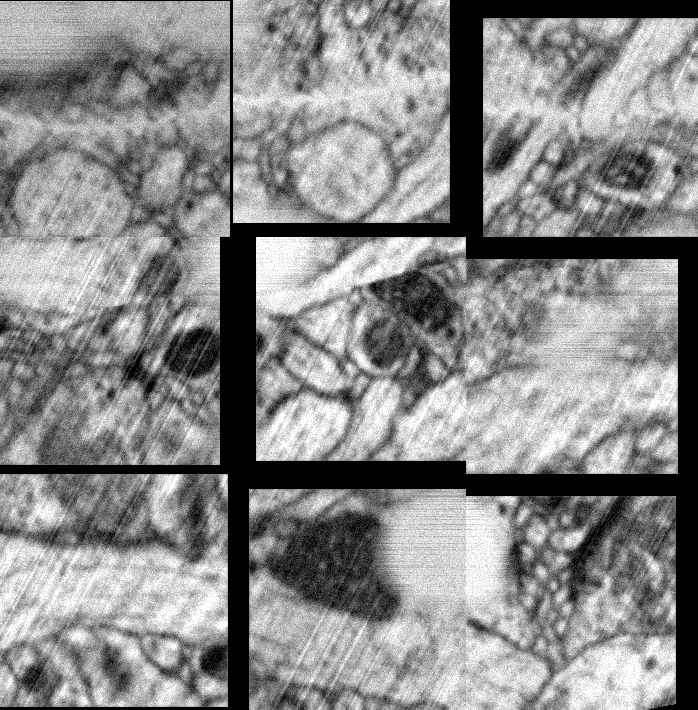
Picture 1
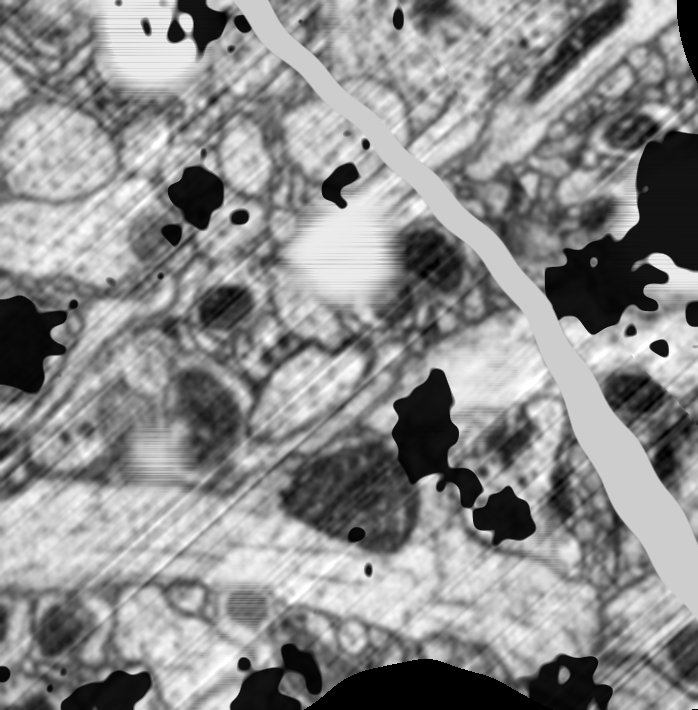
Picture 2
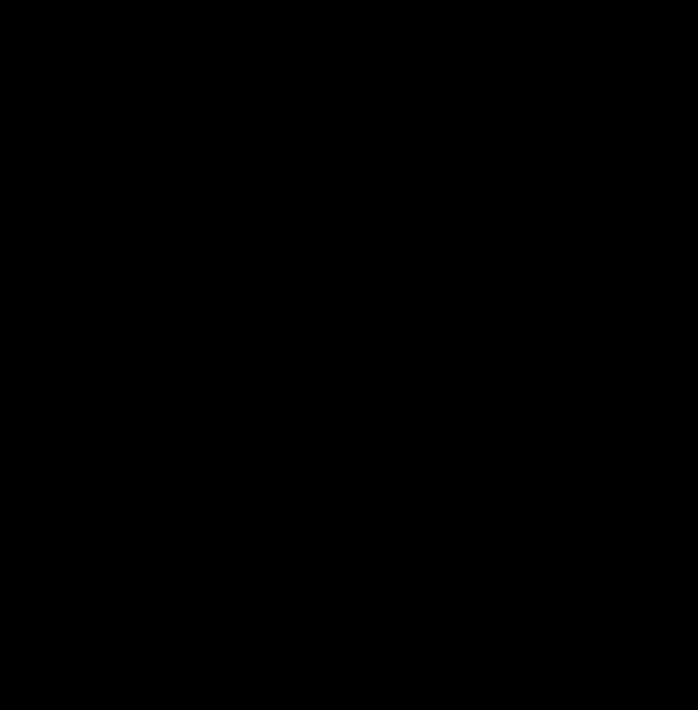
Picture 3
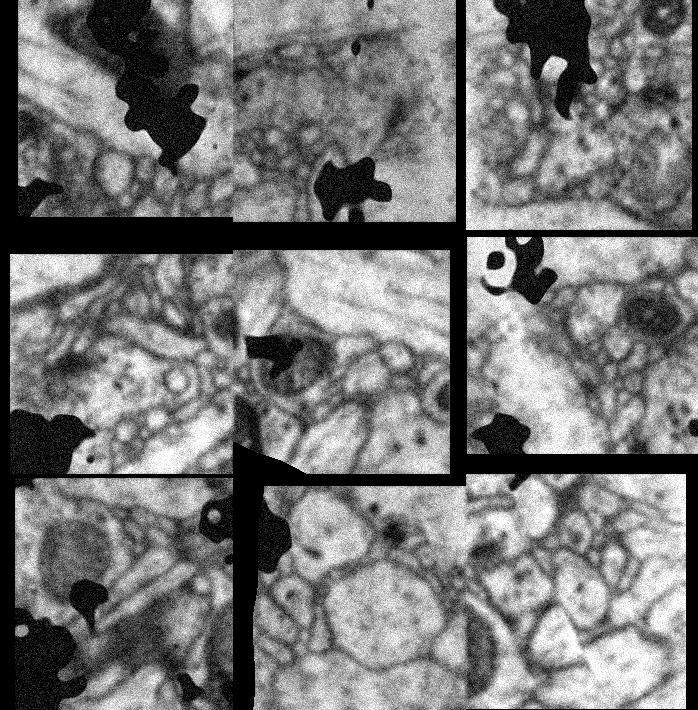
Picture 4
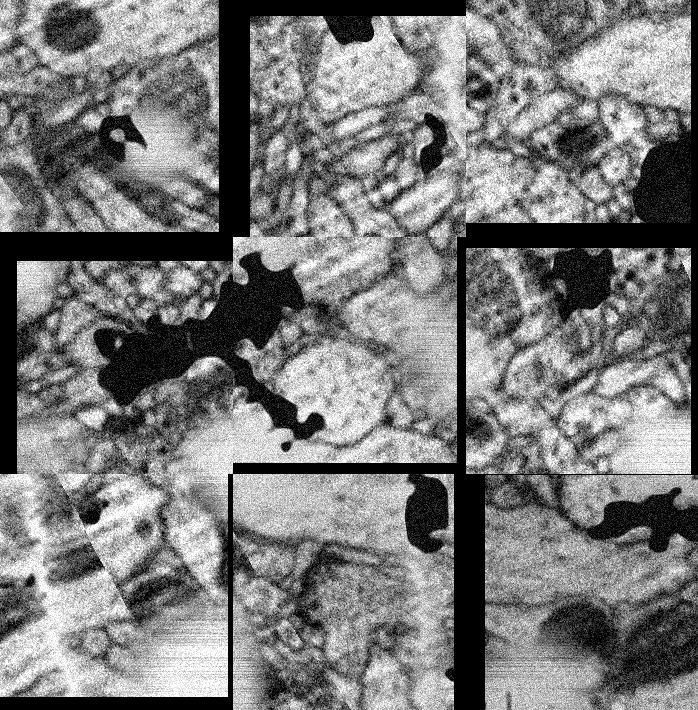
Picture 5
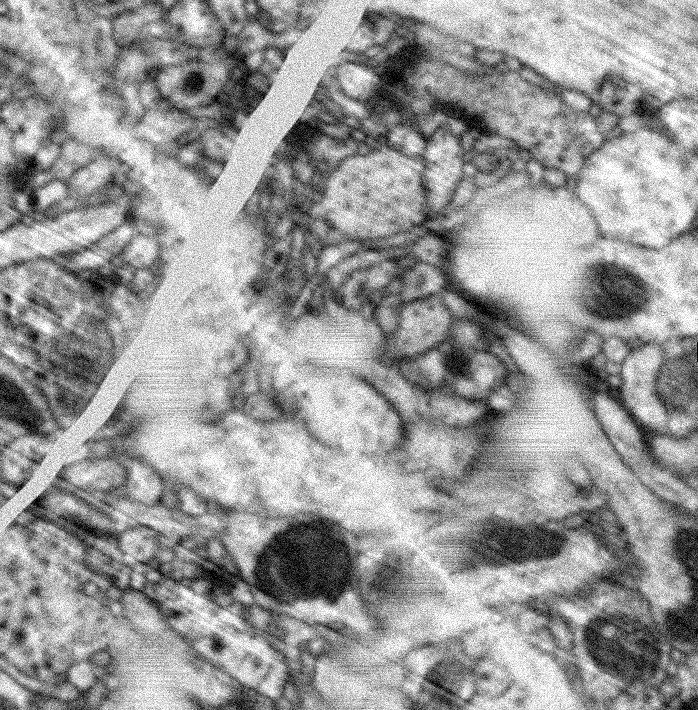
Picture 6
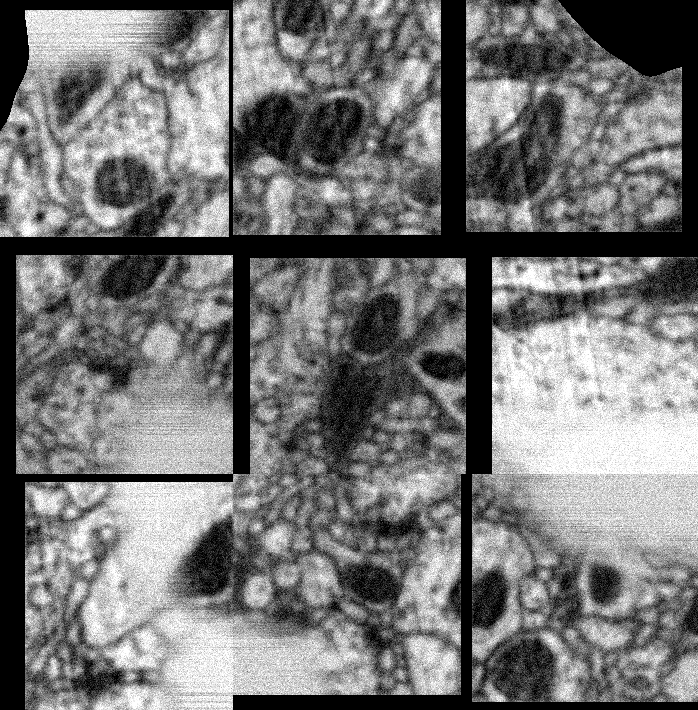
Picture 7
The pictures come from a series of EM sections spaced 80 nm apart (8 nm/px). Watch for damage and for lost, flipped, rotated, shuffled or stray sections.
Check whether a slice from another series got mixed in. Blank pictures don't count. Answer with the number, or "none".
7

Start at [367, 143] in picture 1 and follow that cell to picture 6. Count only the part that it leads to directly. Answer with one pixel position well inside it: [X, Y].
[366, 197]

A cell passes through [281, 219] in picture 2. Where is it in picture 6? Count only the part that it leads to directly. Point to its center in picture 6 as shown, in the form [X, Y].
[422, 281]

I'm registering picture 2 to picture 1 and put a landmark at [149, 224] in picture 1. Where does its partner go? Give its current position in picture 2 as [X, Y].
[140, 175]

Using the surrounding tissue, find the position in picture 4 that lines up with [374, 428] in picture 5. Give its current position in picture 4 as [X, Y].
[339, 649]

